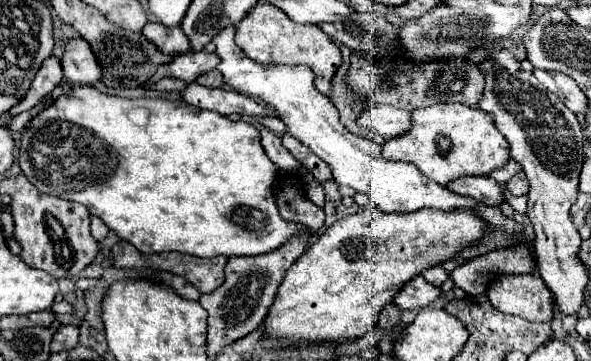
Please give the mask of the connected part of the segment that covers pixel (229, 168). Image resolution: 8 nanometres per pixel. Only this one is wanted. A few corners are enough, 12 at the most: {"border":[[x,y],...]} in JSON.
{"border":[[73,87],[23,175],[141,253],[309,233],[259,131]]}

